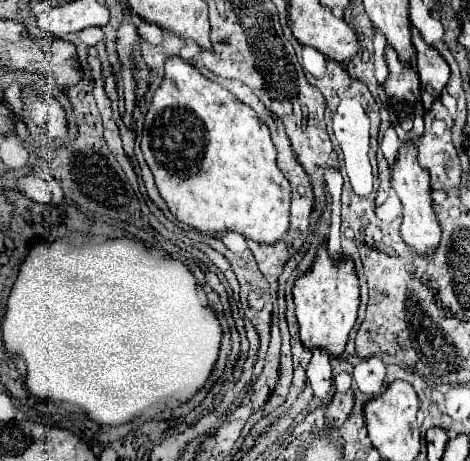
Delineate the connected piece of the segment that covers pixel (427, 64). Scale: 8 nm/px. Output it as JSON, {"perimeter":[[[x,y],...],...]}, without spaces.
{"perimeter":[[[412,27],[412,45],[416,49],[416,69],[420,75],[420,91],[422,91],[422,103],[424,107],[432,107],[432,101],[440,97],[442,89],[446,87],[450,79],[448,63],[440,57],[440,53],[424,43],[418,29]]]}

